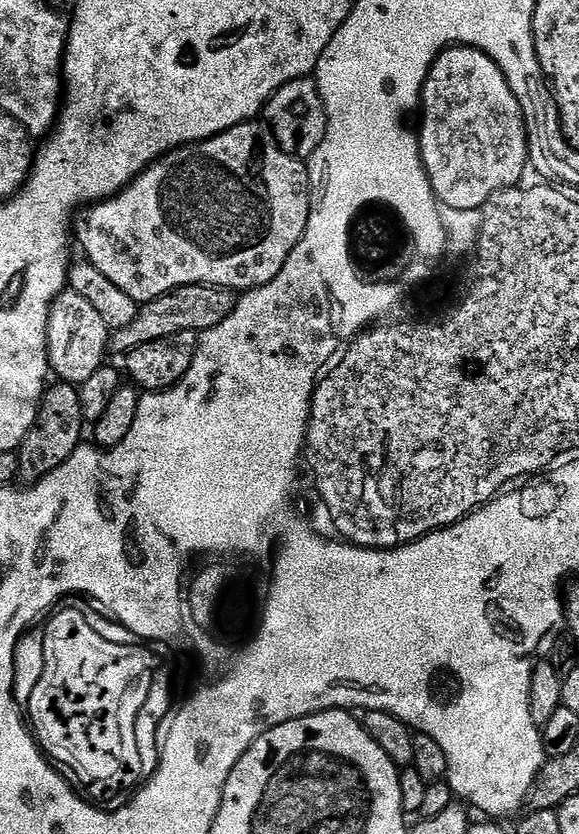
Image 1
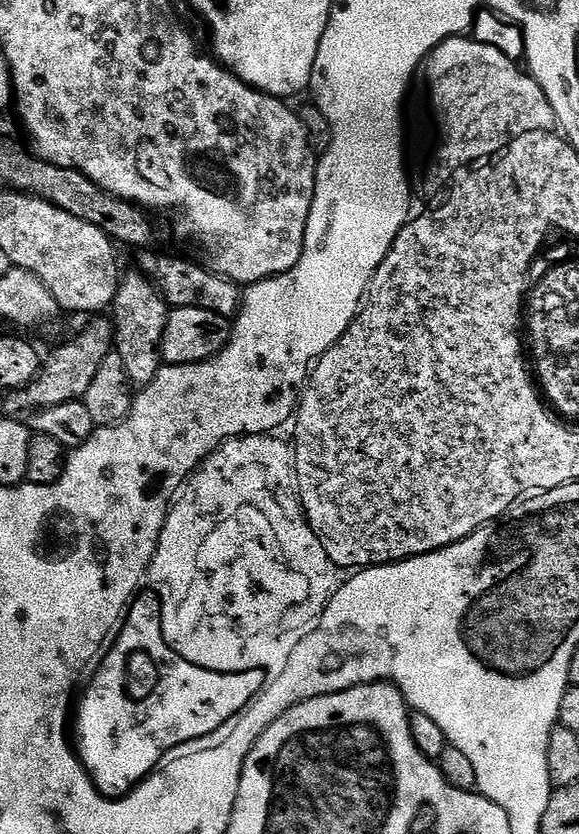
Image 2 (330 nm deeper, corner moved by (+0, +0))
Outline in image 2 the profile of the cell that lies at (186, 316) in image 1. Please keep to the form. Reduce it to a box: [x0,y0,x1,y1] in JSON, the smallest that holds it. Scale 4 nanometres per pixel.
[3,318,114,418]

